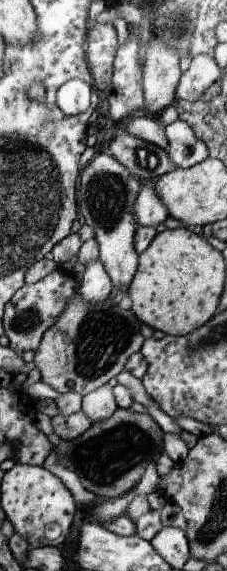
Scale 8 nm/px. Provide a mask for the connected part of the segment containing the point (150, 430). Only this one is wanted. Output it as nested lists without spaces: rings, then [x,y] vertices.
[[[118,407],[111,418],[92,423],[91,428],[75,440],[54,438],[53,445],[55,448],[51,460],[65,468],[74,470],[80,477],[81,484],[100,499],[119,498],[133,490],[143,478],[147,468],[164,453],[163,433],[159,424],[155,422],[148,412],[137,413]]]

